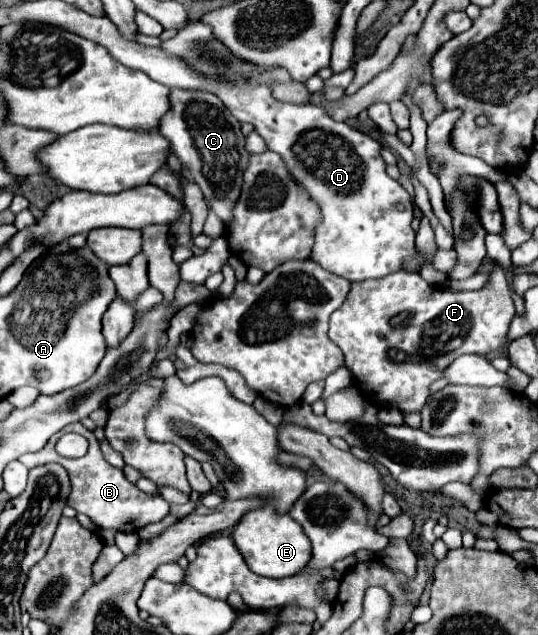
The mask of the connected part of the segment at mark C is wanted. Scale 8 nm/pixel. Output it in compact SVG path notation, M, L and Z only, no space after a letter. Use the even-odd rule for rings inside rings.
M173 88L169 114L161 118L159 130L171 142L171 150L181 160L183 168L191 172L193 182L201 188L209 210L215 212L223 224L227 224L239 200L243 172L247 170L251 156L245 150L245 136L241 132L239 120L233 118L227 106L211 92Z

